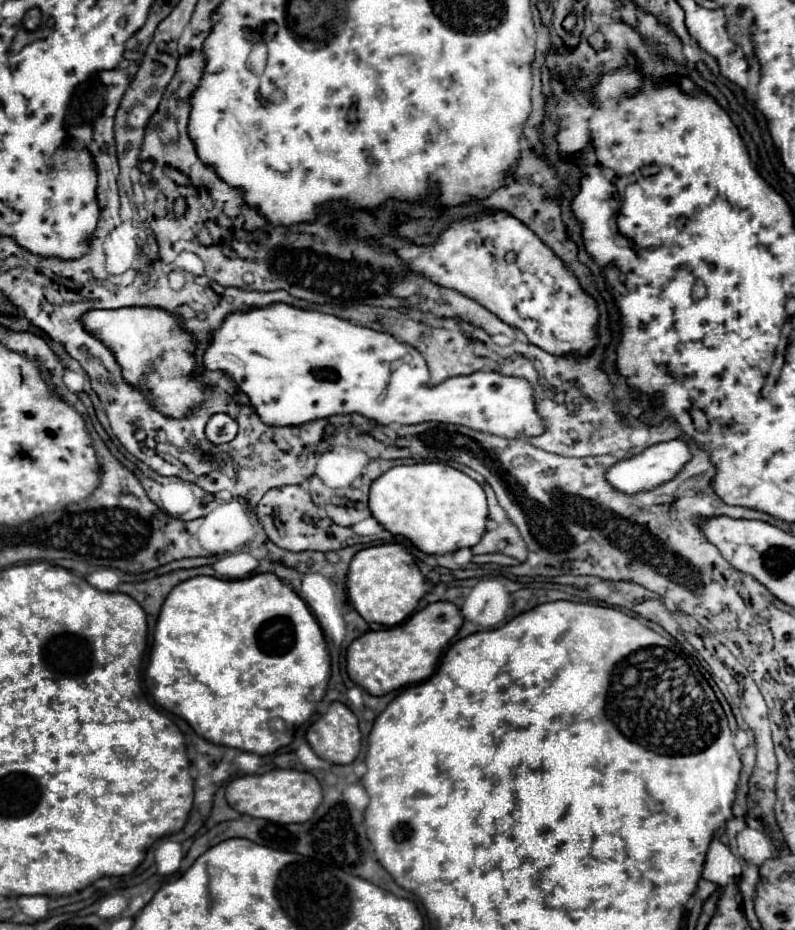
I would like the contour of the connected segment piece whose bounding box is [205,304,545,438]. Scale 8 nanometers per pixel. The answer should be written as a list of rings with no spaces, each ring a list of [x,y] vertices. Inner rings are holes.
[[[271,304],[267,308],[229,314],[213,334],[209,350],[205,352],[205,368],[229,374],[249,396],[251,406],[261,420],[269,426],[299,426],[333,414],[357,412],[379,424],[419,424],[433,420],[467,426],[501,438],[531,438],[545,432],[543,420],[535,410],[533,386],[529,380],[479,370],[469,376],[447,378],[431,388],[427,386],[427,364],[415,348],[397,342],[391,334],[357,326],[331,314],[293,308],[289,304]]]

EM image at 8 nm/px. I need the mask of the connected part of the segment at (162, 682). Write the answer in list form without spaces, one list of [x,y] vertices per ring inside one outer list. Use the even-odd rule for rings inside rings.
[[[255,574],[255,576],[243,578],[243,580],[221,580],[221,578],[213,578],[213,576],[195,576],[195,578],[189,578],[181,584],[177,584],[163,602],[163,608],[161,608],[161,614],[159,614],[159,620],[155,626],[155,638],[153,638],[153,646],[151,646],[151,660],[149,660],[149,668],[145,674],[145,684],[159,706],[163,706],[171,714],[177,714],[179,718],[187,720],[189,726],[201,738],[205,738],[213,744],[219,744],[219,746],[229,746],[229,748],[237,748],[237,750],[245,750],[245,752],[263,756],[263,754],[275,752],[281,746],[291,744],[291,740],[293,740],[291,732],[297,730],[313,716],[315,704],[324,697],[330,680],[330,672],[330,656],[317,620],[309,612],[307,604],[287,584],[283,584],[275,574]],[[273,718],[281,718],[285,722],[287,732],[273,732],[269,726],[269,722]]]

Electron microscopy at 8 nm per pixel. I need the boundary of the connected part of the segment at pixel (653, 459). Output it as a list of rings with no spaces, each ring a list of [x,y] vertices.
[[[667,440],[667,442],[653,444],[653,446],[645,448],[643,452],[631,456],[631,458],[619,460],[617,464],[613,464],[607,470],[605,480],[607,480],[609,486],[613,486],[617,492],[623,492],[623,494],[647,492],[647,490],[653,490],[653,488],[673,480],[673,476],[677,476],[681,472],[681,468],[689,460],[691,460],[691,450],[689,450],[687,442],[683,442],[683,440]]]

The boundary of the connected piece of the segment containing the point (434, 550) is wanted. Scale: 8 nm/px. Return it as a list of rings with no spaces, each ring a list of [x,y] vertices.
[[[417,462],[389,468],[371,484],[369,510],[385,530],[405,536],[425,554],[449,554],[465,546],[475,546],[487,522],[483,488],[461,470],[441,462]]]

